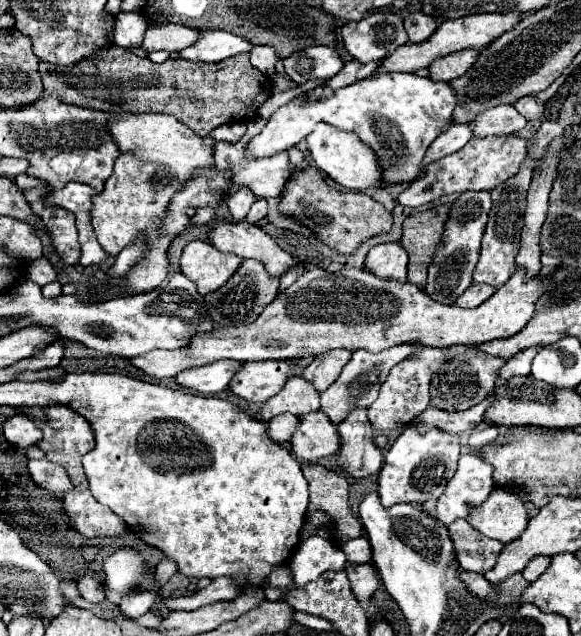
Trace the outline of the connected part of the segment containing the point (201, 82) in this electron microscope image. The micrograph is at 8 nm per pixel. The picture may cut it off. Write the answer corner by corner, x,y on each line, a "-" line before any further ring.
113,45
107,53
99,53
95,61
81,61
79,65
71,65
71,69
59,69
59,65
39,65
39,73
43,77
45,95
57,95
61,101
79,107
101,109
107,113
161,113
173,115
183,125
191,127
197,135
207,137
211,129
231,123
231,121
253,121
257,117
259,107
271,97
267,91
267,77
253,69
249,63
249,53
241,53
231,59
223,59
219,63
193,63
187,59
169,59
165,63
153,63
151,59
139,59
131,49
119,49

